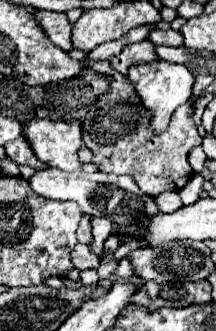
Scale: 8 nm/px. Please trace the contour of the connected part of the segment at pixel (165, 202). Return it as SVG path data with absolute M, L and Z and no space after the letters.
M172 190L172 192L162 192L162 194L156 196L154 200L156 200L156 206L160 208L160 212L176 212L176 210L182 206L180 194L178 194L176 190Z

